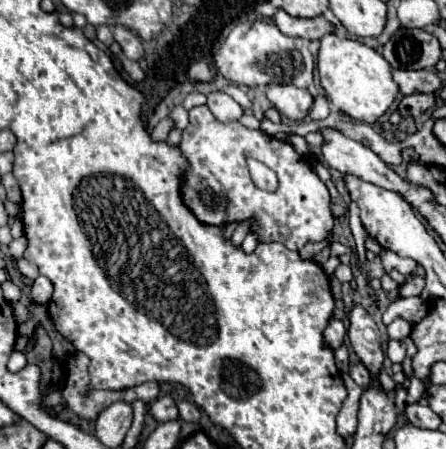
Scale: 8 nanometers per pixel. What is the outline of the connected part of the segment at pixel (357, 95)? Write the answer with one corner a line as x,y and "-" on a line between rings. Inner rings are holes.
334,33
322,37
320,41
318,73
332,107
362,123
378,121
400,93
392,79
392,67
380,53
356,39
340,39

